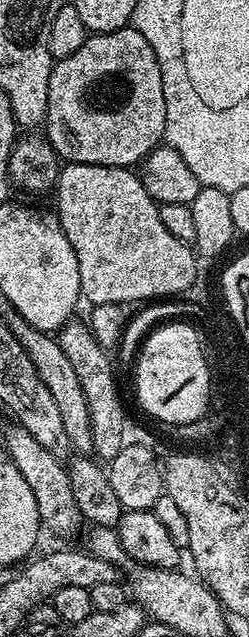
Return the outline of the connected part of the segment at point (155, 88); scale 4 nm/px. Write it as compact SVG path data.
M134 26L118 28L116 32L96 32L88 35L86 42L81 46L81 50L73 50L73 54L69 54L64 60L55 60L49 78L49 106L47 107L45 121L46 128L46 141L51 145L58 159L69 164L131 168L146 160L147 155L154 148L160 147L165 130L165 90L161 86L161 66L157 62L157 54L153 54L153 46L149 46L145 34L138 32Z

